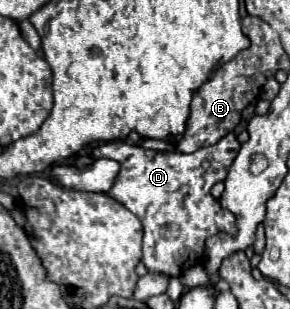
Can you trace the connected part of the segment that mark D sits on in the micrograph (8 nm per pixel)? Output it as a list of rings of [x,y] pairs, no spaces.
[[[233,133],[211,147],[195,153],[161,153],[129,145],[125,141],[101,143],[91,149],[93,157],[113,159],[121,165],[113,187],[107,191],[125,205],[143,223],[143,263],[151,273],[179,277],[189,265],[205,261],[205,239],[217,233],[237,235],[237,219],[225,211],[211,195],[211,187],[227,177],[227,167],[239,153],[239,141]]]

